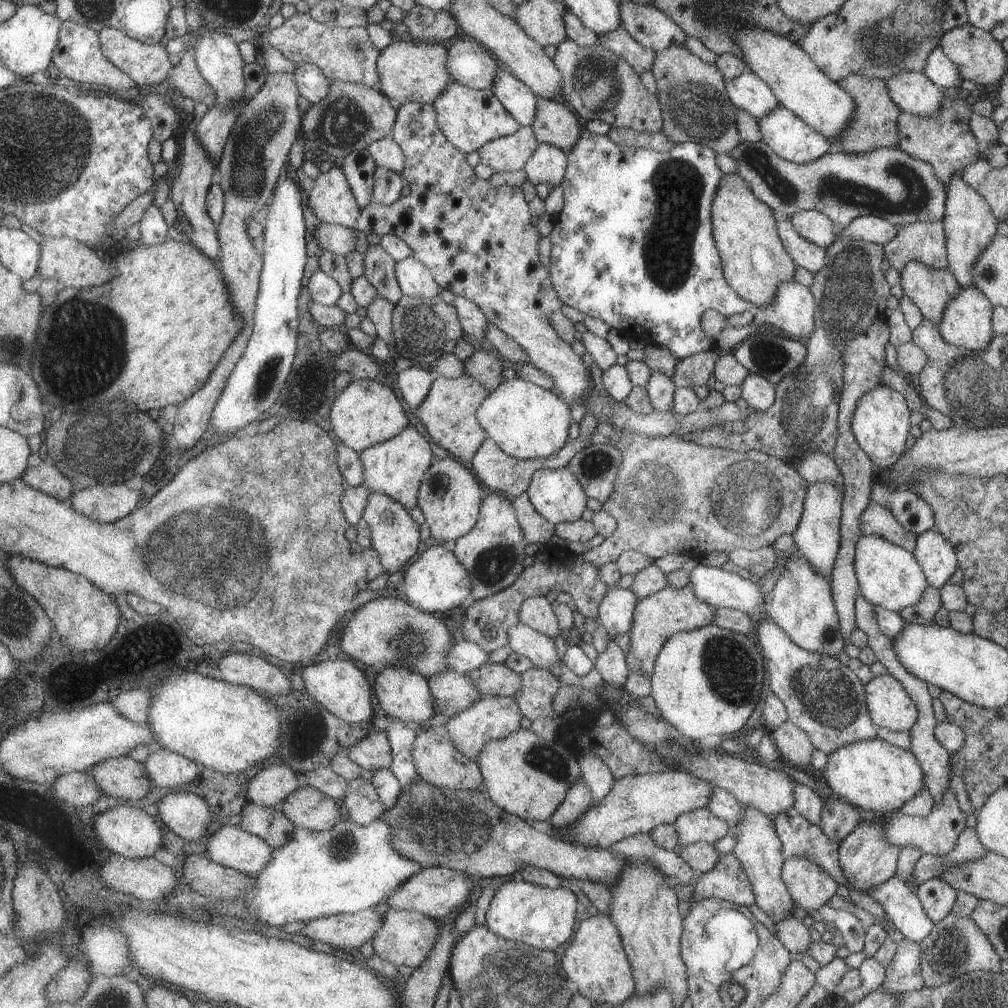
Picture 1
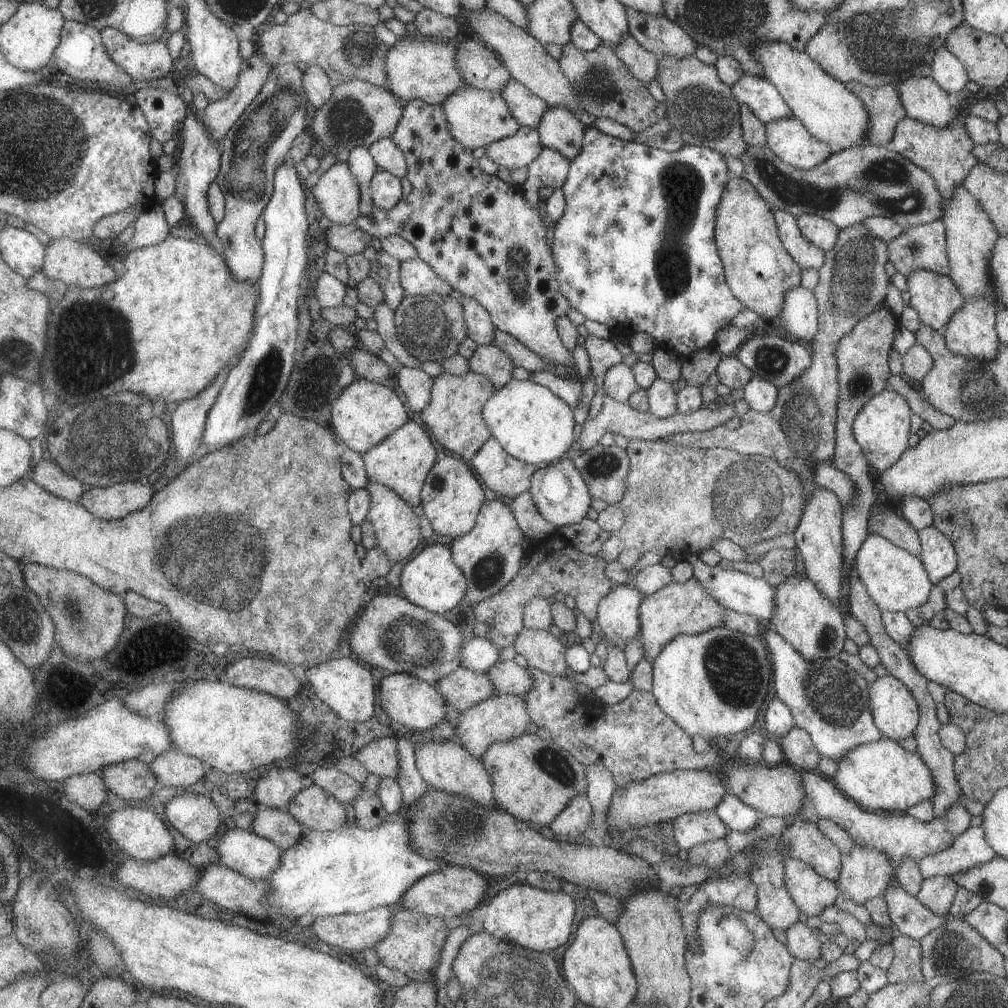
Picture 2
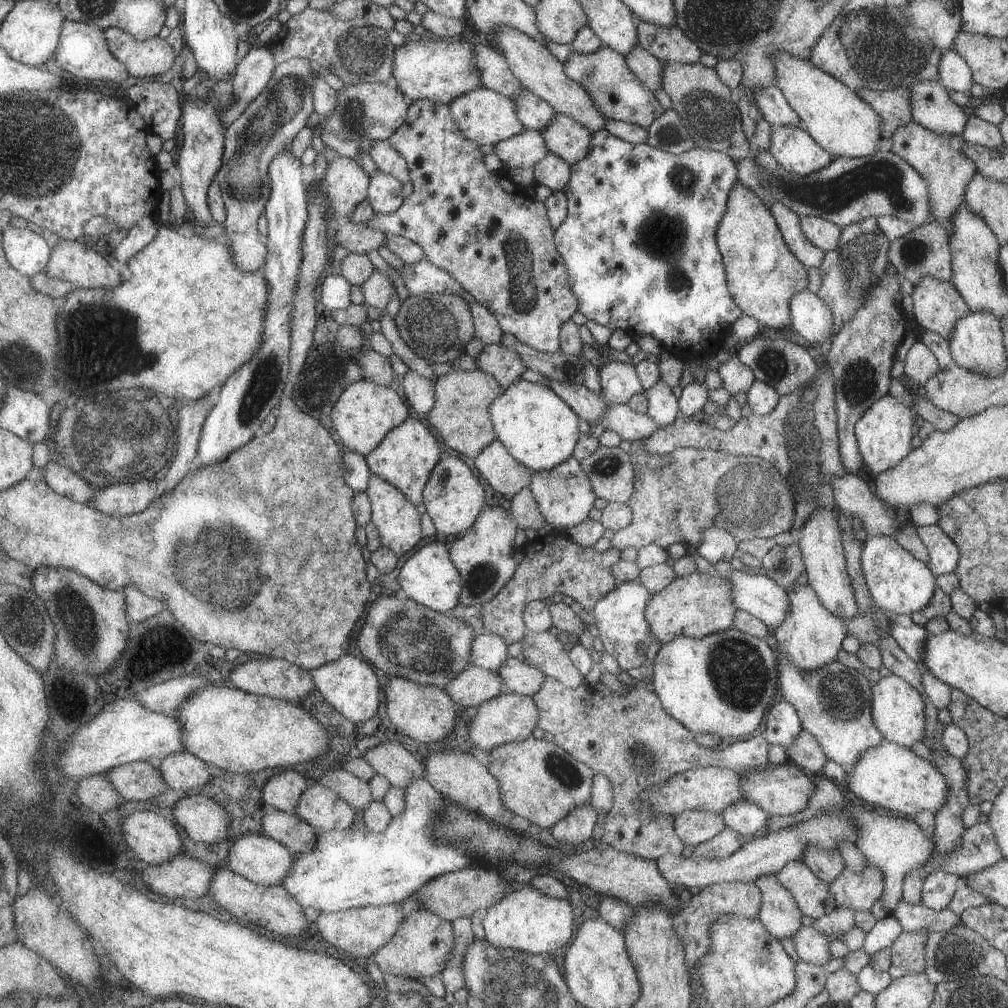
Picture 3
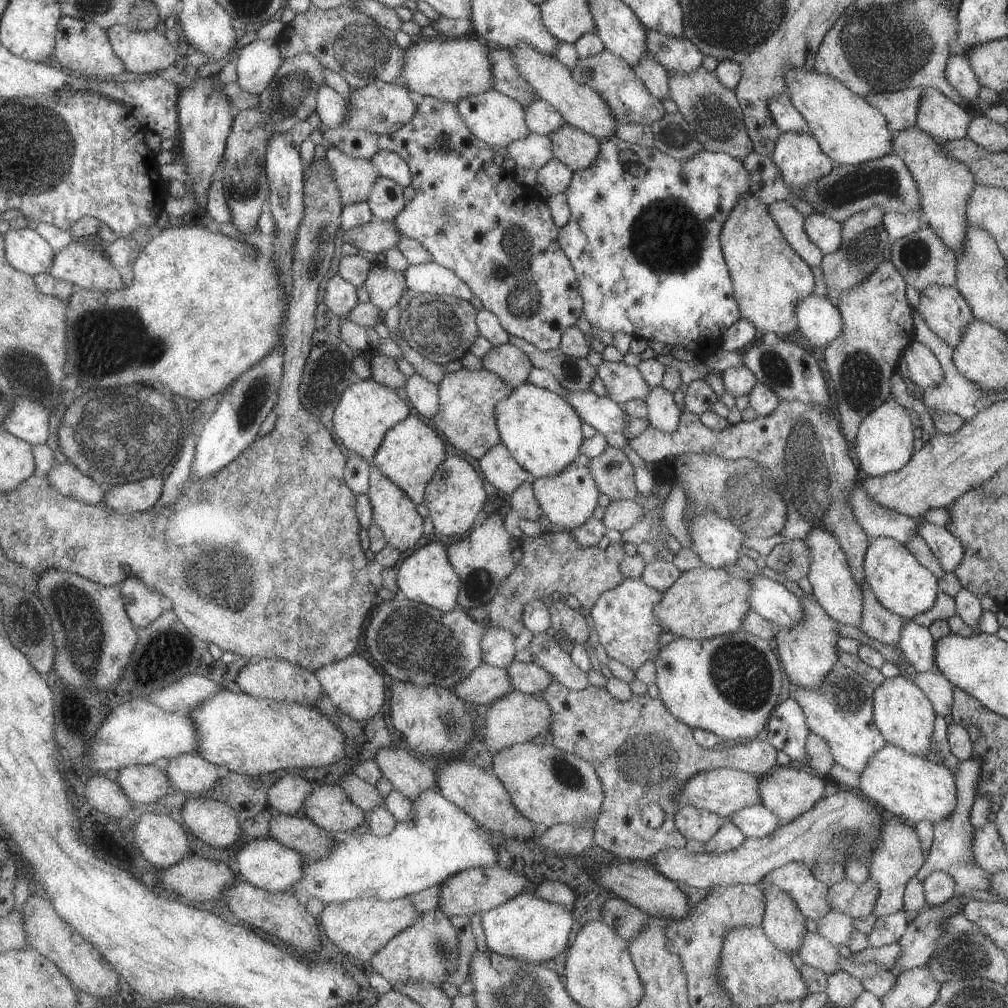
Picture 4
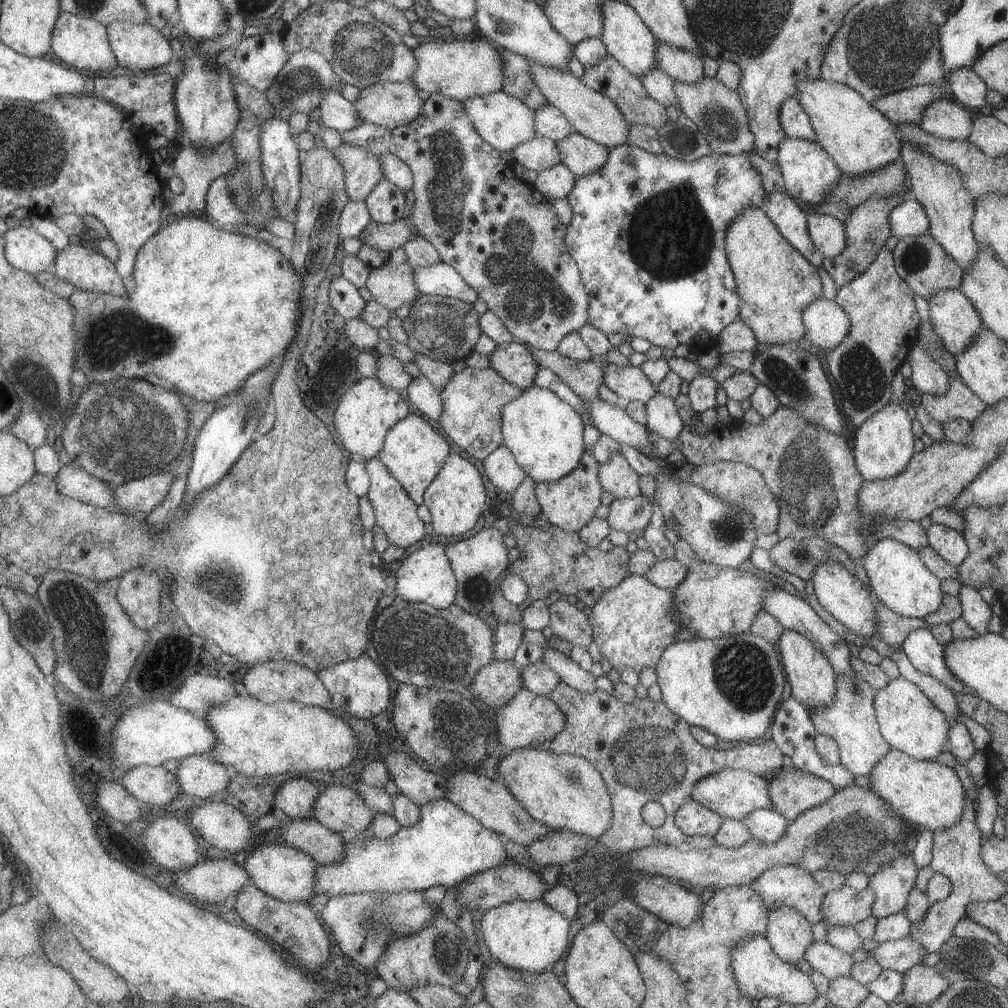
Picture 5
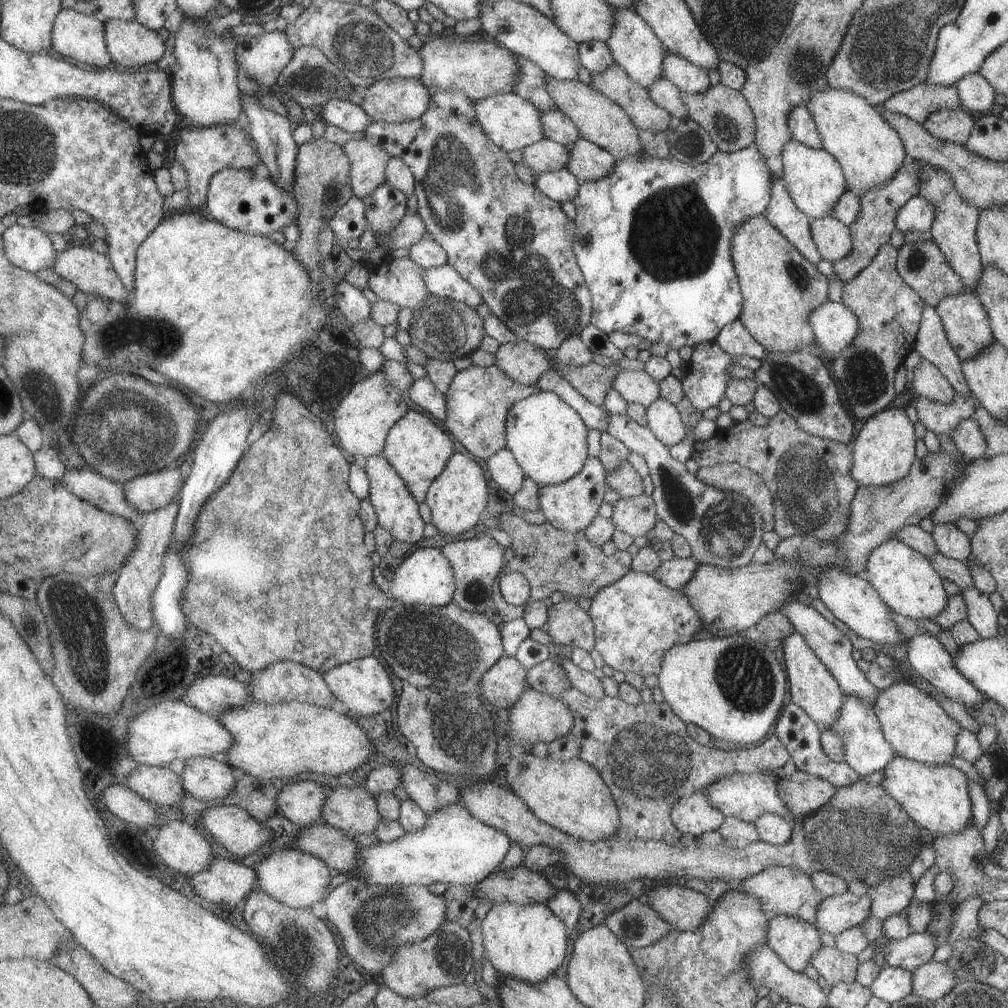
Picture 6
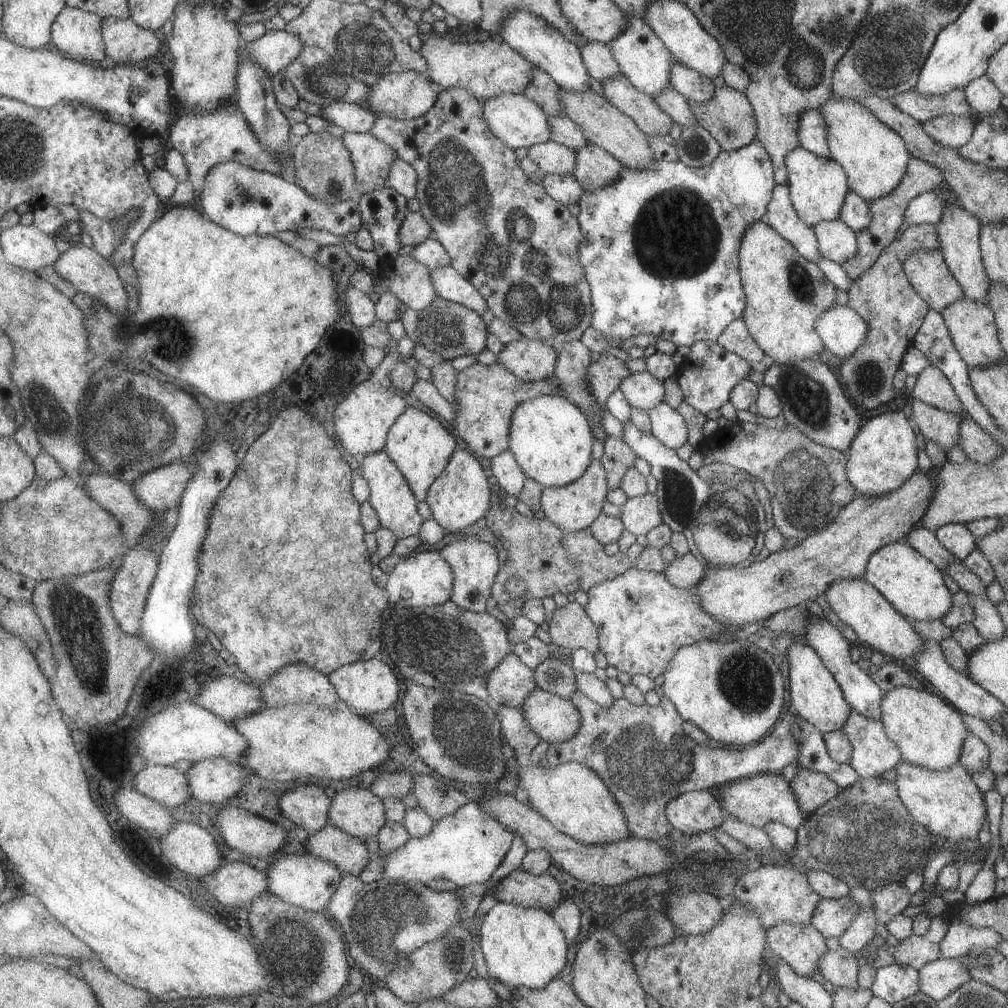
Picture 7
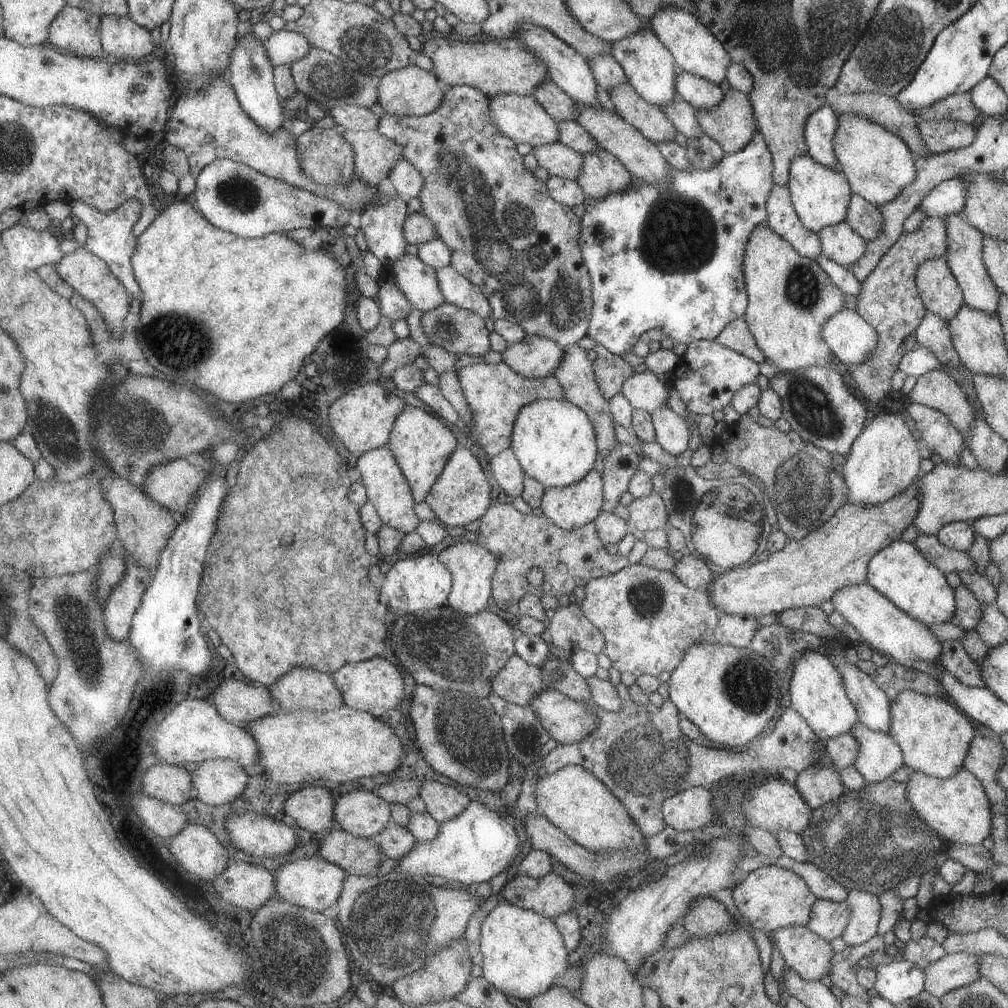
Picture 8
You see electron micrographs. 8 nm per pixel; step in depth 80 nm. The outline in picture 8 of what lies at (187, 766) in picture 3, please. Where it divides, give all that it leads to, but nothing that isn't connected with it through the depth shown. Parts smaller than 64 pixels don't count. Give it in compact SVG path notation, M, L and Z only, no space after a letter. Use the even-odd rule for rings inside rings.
M231 759L205 761L191 774L197 798L213 806L237 800L249 786L251 777L239 762Z

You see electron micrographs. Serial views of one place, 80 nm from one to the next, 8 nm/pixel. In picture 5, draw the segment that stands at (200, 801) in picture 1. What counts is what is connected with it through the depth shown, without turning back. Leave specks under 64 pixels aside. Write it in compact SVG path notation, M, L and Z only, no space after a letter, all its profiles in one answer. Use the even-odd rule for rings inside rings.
M206 800L204 805L191 807L188 823L209 845L230 853L251 848L251 821L241 809L226 802Z

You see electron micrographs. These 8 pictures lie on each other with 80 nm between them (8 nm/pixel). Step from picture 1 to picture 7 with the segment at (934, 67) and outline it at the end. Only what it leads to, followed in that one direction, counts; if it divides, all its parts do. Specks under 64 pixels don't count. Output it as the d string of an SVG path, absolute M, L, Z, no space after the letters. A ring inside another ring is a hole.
M983 73L981 76L970 80L969 84L962 88L964 97L969 105L969 110L972 113L983 112L987 114L998 114L1003 112L999 101L1002 94L997 90L997 87L989 80L988 76Z

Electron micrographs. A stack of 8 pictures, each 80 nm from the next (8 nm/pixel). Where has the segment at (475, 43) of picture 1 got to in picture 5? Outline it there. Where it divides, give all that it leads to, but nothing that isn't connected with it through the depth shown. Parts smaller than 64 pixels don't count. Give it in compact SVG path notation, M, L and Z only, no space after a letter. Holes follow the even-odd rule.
M499 49L499 54L503 60L503 87L500 90L517 97L517 100L523 101L533 111L547 103L528 75L526 58L507 49Z

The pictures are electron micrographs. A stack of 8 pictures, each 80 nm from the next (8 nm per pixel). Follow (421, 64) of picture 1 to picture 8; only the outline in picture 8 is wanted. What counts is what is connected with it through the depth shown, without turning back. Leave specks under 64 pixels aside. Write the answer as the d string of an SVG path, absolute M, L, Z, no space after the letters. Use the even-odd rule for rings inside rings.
M431 34L423 39L423 52L433 60L434 73L451 87L469 85L478 88L488 98L513 93L530 94L543 79L549 79L546 68L536 55L515 39L464 43Z

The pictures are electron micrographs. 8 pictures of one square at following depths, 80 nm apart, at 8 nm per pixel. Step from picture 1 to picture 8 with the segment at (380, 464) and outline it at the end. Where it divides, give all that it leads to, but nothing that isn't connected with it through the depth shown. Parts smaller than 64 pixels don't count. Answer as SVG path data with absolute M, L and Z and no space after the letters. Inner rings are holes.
M411 404L396 420L388 444L404 470L418 503L427 500L433 485L440 479L452 454L460 446L457 436L451 432L451 428L443 422L442 418L435 418L435 415Z

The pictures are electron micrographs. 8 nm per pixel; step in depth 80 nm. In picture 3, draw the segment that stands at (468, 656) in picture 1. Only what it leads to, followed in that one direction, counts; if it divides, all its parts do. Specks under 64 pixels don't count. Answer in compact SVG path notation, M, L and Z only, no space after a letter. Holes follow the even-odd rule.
M484 632L474 638L471 647L473 665L496 671L507 656L507 645L503 642L502 637Z

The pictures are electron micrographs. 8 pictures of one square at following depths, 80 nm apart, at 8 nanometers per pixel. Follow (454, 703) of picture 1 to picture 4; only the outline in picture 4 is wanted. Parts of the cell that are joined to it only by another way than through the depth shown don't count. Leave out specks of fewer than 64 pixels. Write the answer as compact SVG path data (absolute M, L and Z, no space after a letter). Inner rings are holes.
M481 663L470 675L454 686L457 693L469 706L481 709L508 695L512 683L506 668L492 667Z

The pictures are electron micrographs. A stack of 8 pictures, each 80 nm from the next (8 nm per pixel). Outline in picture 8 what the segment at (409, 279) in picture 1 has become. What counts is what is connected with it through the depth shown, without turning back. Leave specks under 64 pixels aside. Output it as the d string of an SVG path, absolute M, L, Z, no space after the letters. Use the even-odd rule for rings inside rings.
M452 264L438 270L439 284L448 303L472 310L485 318L491 314L487 297Z

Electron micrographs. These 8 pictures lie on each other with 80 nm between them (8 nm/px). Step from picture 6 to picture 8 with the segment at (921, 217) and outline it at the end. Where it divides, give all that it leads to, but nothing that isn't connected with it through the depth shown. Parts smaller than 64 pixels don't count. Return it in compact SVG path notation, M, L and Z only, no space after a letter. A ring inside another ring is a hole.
M950 178L940 182L925 193L917 205L924 217L944 217L959 213L964 207L964 187L959 178Z

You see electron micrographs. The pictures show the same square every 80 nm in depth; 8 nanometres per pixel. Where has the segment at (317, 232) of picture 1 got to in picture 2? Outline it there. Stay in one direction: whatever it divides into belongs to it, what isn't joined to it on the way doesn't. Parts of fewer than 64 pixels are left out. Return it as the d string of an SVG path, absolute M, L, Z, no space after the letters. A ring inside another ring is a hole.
M334 223L326 230L327 246L348 255L363 253L364 248L373 244L372 236L358 228L356 223L340 225Z

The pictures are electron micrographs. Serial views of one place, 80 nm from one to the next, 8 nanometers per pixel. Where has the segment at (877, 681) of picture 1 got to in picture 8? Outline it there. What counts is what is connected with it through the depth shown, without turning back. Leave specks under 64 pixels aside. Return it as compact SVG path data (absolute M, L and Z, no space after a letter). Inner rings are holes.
M902 690L890 701L888 711L889 736L901 749L903 764L909 770L944 779L962 766L975 726L947 698Z

